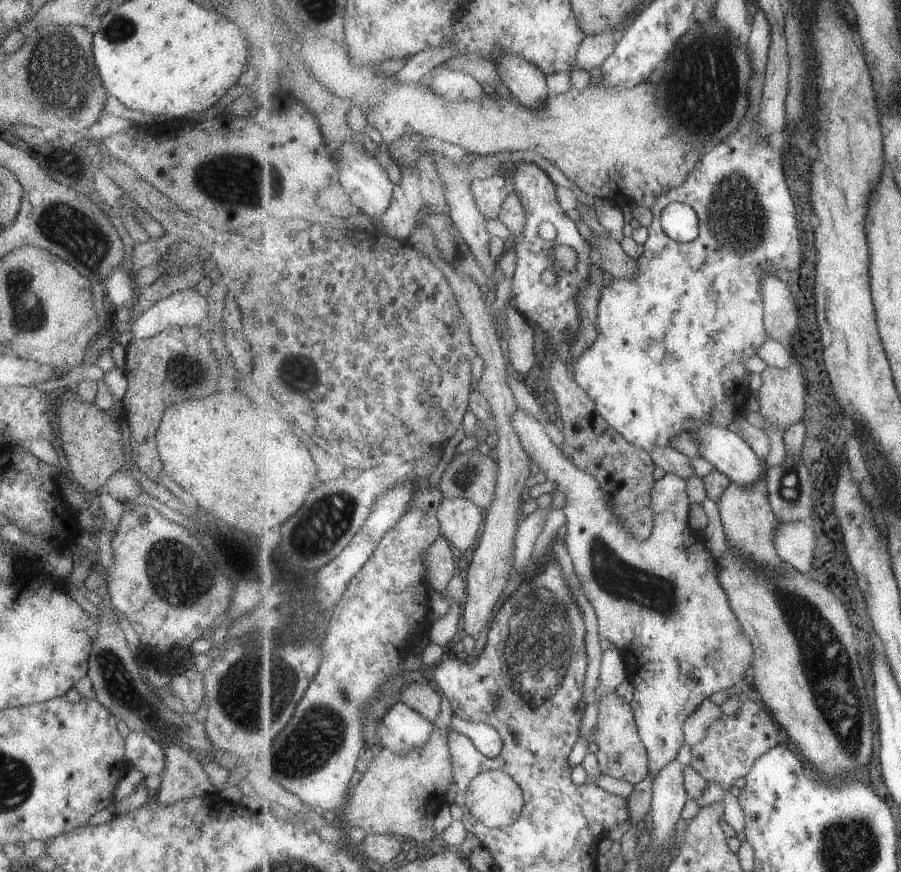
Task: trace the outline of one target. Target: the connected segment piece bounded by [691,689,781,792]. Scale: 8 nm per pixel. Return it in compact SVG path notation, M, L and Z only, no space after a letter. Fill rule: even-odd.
M744 689L741 694L744 707L738 716L723 716L710 726L706 737L699 744L691 747L691 766L709 782L719 783L723 792L729 791L735 780L739 780L741 776L746 777L762 754L781 743L777 720L769 709L763 710L759 704L755 704L748 689Z

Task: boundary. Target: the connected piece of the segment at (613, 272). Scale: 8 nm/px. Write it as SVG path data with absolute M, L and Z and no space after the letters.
M582 220L575 222L579 232L584 235L585 240L594 241L595 248L599 252L599 265L604 272L608 272L615 279L635 279L640 264L637 259L625 254L623 246L618 240L609 237L599 237L589 230L589 226Z

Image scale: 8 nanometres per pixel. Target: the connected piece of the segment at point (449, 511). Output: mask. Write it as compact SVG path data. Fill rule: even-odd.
M447 499L442 501L439 519L442 534L450 541L455 553L462 553L473 546L481 535L481 526L486 516L481 507L467 499Z

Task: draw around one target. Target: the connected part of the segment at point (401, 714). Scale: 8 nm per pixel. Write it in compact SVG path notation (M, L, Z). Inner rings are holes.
M399 701L391 705L379 730L380 742L401 754L424 747L431 740L435 726L419 711Z

